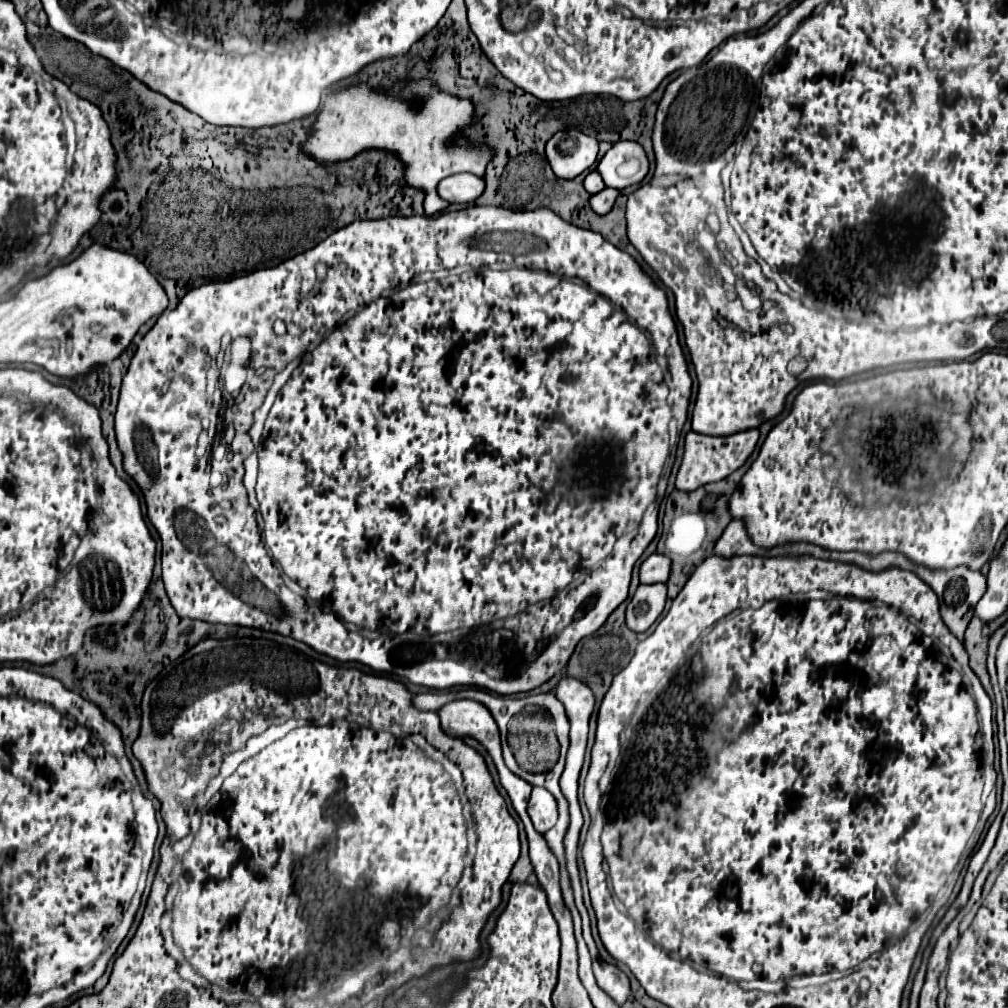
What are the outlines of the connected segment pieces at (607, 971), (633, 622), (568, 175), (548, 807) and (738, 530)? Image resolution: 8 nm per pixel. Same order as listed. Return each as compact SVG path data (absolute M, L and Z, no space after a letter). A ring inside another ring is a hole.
M577 905L581 917L583 917L583 937L585 937L585 943L589 947L589 953L593 957L593 973L597 977L597 985L617 1003L617 1005L623 1005L627 1001L627 997L631 995L631 987L629 987L629 979L627 975L617 967L617 965L609 965L605 961L601 961L599 953L597 953L597 947L595 947L595 941L593 941L593 935L591 935L591 927L589 927L589 915L587 915L587 909L585 905Z
M665 583L639 585L631 603L627 605L627 627L637 633L647 631L663 613L665 601L667 601Z
M579 129L555 133L547 141L547 159L553 173L561 179L575 179L589 169L599 153L599 141Z
M533 787L529 799L529 817L539 833L545 833L557 823L557 801L547 789Z
M733 519L729 523L729 527L725 529L723 537L717 541L715 553L723 555L723 557L733 557L737 553L767 557L767 553L775 553L775 557L777 557L777 555L785 555L785 551L791 545L793 543L789 543L787 547L773 547L771 551L763 551L763 547L755 547L755 543L751 543L751 539L747 539L747 529L743 527L743 521L741 519Z

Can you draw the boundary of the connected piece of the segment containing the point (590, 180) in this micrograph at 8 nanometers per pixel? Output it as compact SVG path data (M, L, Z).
M591 171L591 173L585 177L583 185L585 185L585 189L587 189L591 195L595 195L595 193L599 193L599 191L605 189L605 183L603 183L603 179L601 179L601 175L599 175L597 171Z

